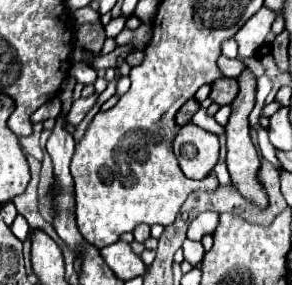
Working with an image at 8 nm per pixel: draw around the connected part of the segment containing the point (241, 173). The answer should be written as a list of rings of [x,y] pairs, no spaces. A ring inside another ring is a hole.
[[[245,69],[245,71],[237,77],[237,83],[239,83],[239,93],[237,93],[235,101],[231,103],[231,115],[229,115],[229,121],[227,121],[227,125],[225,125],[225,137],[227,137],[227,169],[229,169],[231,179],[235,181],[235,187],[241,191],[241,195],[247,197],[249,201],[253,201],[255,205],[265,207],[265,205],[267,205],[267,195],[265,195],[263,185],[261,185],[259,179],[257,179],[259,155],[257,155],[255,145],[251,143],[251,137],[249,137],[249,123],[247,123],[247,117],[249,117],[253,105],[255,105],[255,85],[257,85],[257,79],[255,79],[255,75],[251,73],[251,69]]]

